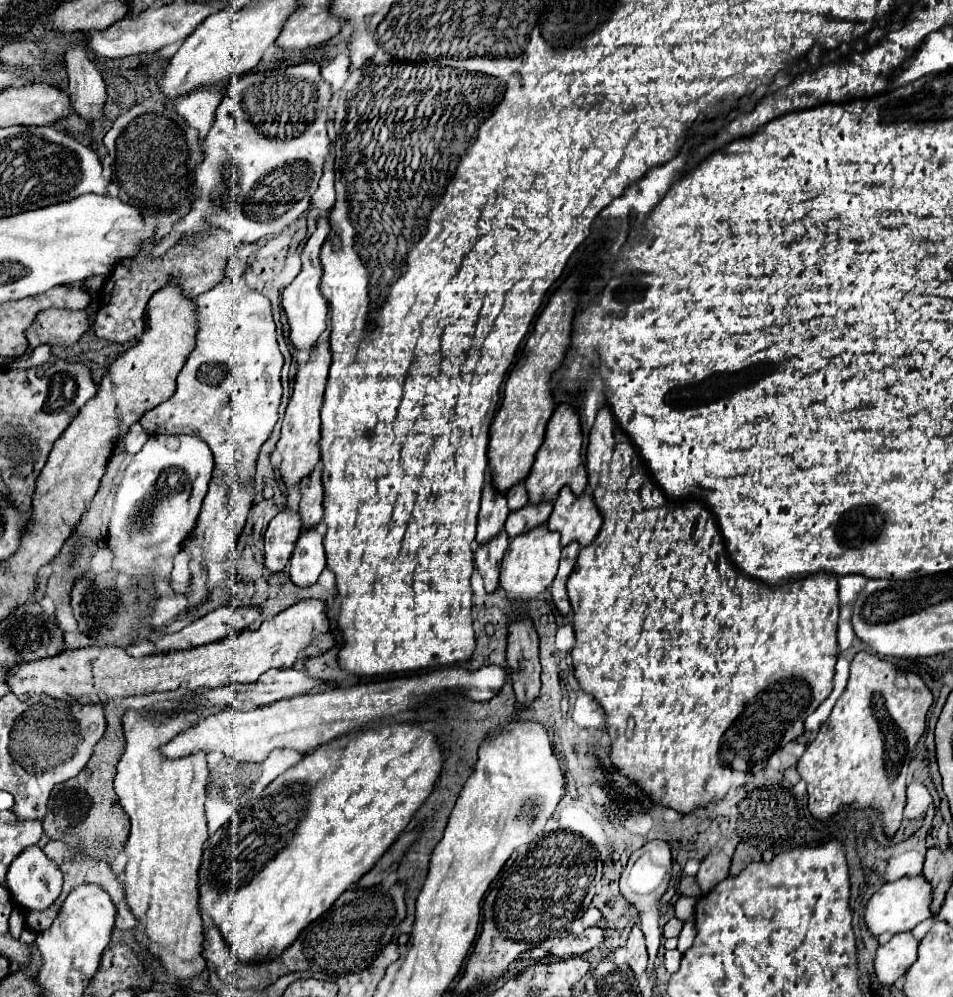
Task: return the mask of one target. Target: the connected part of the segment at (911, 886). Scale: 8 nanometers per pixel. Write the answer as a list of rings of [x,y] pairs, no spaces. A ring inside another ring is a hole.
[[[921,873],[913,877],[901,877],[891,883],[883,883],[883,887],[871,897],[871,901],[865,907],[867,929],[875,937],[887,937],[899,931],[911,931],[915,925],[931,917],[931,903],[933,903],[933,887]]]

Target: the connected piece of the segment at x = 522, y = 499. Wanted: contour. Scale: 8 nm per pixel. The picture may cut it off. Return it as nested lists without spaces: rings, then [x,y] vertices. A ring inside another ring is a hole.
[[[523,481],[517,483],[517,485],[513,485],[513,487],[509,487],[509,491],[507,491],[507,503],[509,503],[511,511],[515,511],[515,509],[519,509],[519,507],[523,507],[523,505],[529,503],[529,495],[527,495],[527,489],[525,489]]]

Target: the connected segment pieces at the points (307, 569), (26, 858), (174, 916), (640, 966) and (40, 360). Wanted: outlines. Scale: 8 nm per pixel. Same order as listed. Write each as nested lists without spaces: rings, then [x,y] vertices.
[[[303,527],[295,543],[295,551],[291,555],[289,565],[291,581],[299,587],[313,585],[323,569],[325,569],[323,535],[319,527]]]
[[[37,845],[25,847],[21,851],[21,855],[11,863],[5,879],[5,887],[9,887],[9,891],[13,893],[13,899],[27,909],[37,909],[37,911],[47,909],[59,897],[61,883],[63,875],[59,871],[59,865],[53,859],[47,859],[45,851]]]
[[[129,709],[123,715],[125,727],[125,751],[121,755],[117,777],[115,777],[115,793],[119,795],[119,803],[131,819],[131,835],[125,845],[129,855],[125,867],[125,891],[127,903],[135,917],[141,921],[137,931],[137,941],[143,943],[153,955],[161,957],[167,973],[173,977],[185,979],[195,977],[205,969],[205,959],[201,957],[203,945],[203,923],[199,911],[199,867],[203,861],[203,843],[209,839],[207,835],[207,817],[205,817],[205,799],[207,799],[207,755],[199,751],[199,755],[189,755],[187,759],[163,759],[159,755],[159,747],[169,743],[183,727],[189,727],[191,711],[183,711],[183,715],[147,715],[147,709]]]
[[[633,925],[631,933],[629,933],[629,939],[627,939],[627,963],[631,965],[631,969],[639,977],[641,973],[645,973],[647,961],[649,961],[649,957],[647,957],[643,931],[641,931],[639,925]]]
[[[41,345],[41,347],[37,347],[35,351],[33,351],[33,355],[25,361],[25,363],[19,363],[19,367],[23,367],[23,369],[27,369],[27,367],[31,367],[31,365],[43,365],[43,363],[47,363],[49,359],[51,359],[51,347],[49,345]]]

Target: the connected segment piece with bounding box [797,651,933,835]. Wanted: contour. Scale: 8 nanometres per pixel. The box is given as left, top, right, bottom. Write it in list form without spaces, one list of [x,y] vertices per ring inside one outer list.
[[[859,651],[853,661],[851,661],[851,677],[849,677],[849,683],[843,691],[843,695],[837,699],[829,719],[821,725],[817,737],[813,739],[813,743],[807,745],[805,753],[799,757],[799,763],[797,763],[797,771],[799,775],[807,781],[807,795],[809,795],[809,811],[817,817],[817,819],[827,819],[831,815],[835,815],[843,805],[851,805],[855,803],[857,807],[875,807],[875,809],[881,809],[883,813],[883,827],[885,827],[885,833],[887,835],[893,835],[899,825],[901,825],[901,819],[903,819],[903,809],[905,809],[905,803],[907,803],[907,797],[905,797],[905,787],[907,787],[907,767],[909,767],[909,759],[913,757],[913,751],[915,751],[915,745],[917,741],[921,739],[921,735],[925,733],[925,721],[927,721],[927,711],[933,703],[933,695],[929,691],[929,687],[923,683],[923,679],[913,673],[913,671],[903,671],[899,667],[895,667],[893,663],[889,661],[883,661],[879,659],[877,655],[871,655],[867,651]]]

